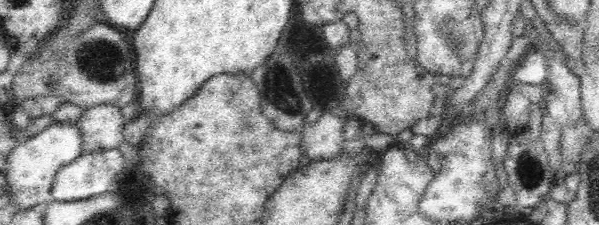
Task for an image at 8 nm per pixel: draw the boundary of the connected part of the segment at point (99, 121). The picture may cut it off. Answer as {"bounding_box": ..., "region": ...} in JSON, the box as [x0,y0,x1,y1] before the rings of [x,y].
{"bounding_box":[76,107,126,155],"region":[[[120,107],[86,109],[76,123],[82,133],[82,155],[118,149],[124,141],[126,123]]]}

